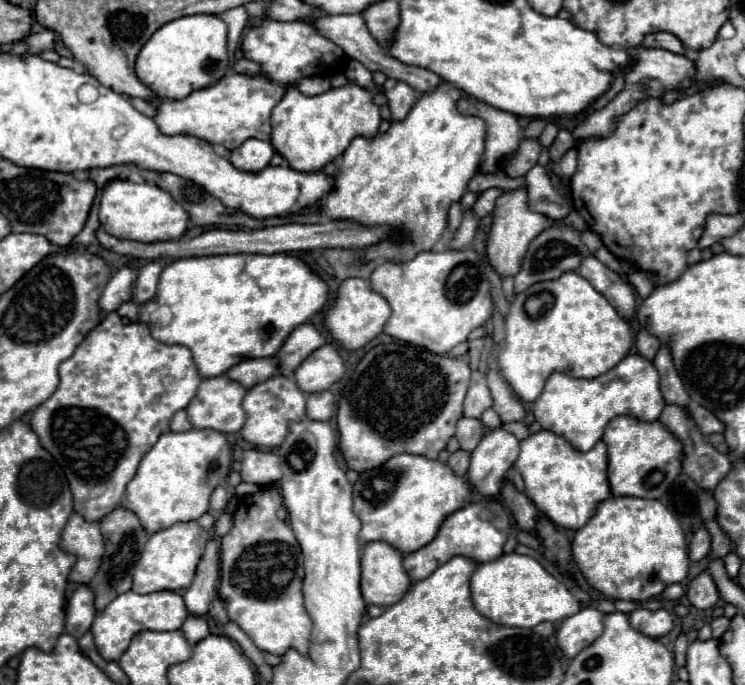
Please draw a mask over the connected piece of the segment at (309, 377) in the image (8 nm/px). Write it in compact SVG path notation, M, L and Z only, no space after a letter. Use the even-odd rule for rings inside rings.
M332 344L314 350L296 370L294 380L302 392L322 392L344 376L342 356Z

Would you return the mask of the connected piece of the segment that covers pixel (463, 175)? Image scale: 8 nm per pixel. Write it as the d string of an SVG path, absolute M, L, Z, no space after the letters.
M442 80L432 92L424 92L410 108L404 120L392 120L388 132L372 138L358 136L342 154L342 166L338 168L338 188L326 196L322 210L334 220L358 220L360 224L406 224L414 232L414 244L406 248L394 248L394 244L382 244L382 248L366 248L364 260L410 260L414 252L432 248L446 230L446 216L452 202L458 202L468 188L468 182L480 168L486 140L486 122L478 116L468 116L458 110L458 102L466 94Z

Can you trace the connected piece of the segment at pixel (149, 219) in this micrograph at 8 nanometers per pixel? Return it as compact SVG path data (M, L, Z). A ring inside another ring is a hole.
M112 180L102 188L100 200L100 226L116 236L138 242L160 242L160 240L178 240L188 224L188 212L162 188L154 184L134 184L128 180Z

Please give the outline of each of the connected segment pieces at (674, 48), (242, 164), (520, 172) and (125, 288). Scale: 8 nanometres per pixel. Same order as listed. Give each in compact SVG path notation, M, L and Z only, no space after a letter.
M654 32L654 34L644 38L642 46L646 46L646 48L662 48L662 50L668 50L668 52L674 52L674 54L684 54L686 52L682 42L670 32Z
M248 138L242 146L230 152L230 162L238 170L246 172L258 172L258 168L266 168L270 158L274 156L274 148L270 142L258 140L258 138Z
M525 138L520 142L520 148L518 148L518 154L514 156L514 160L506 166L506 174L510 178L516 178L516 176L524 176L536 162L538 162L538 156L540 156L540 150L542 146L537 139Z
M120 268L108 282L108 286L104 288L102 296L100 296L100 310L102 316L106 316L108 312L118 310L120 304L128 302L132 298L132 284L136 280L136 270L134 268Z

